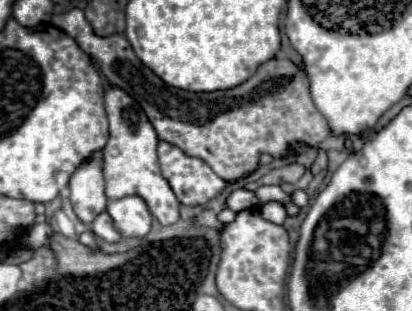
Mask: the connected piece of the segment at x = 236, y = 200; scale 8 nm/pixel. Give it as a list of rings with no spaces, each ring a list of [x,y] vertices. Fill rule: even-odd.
[[[235,189],[235,191],[231,191],[231,195],[227,197],[225,205],[227,205],[229,209],[233,209],[233,211],[241,211],[241,209],[249,209],[249,205],[257,205],[257,207],[259,207],[261,203],[259,203],[259,199],[255,197],[253,191]]]

